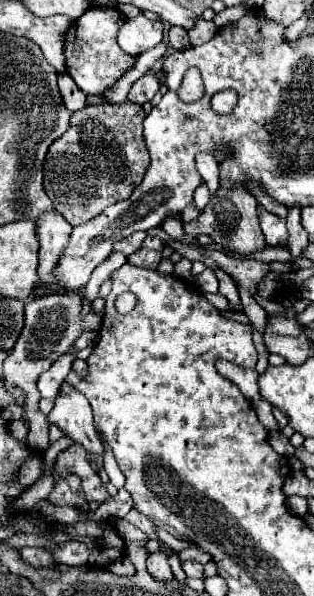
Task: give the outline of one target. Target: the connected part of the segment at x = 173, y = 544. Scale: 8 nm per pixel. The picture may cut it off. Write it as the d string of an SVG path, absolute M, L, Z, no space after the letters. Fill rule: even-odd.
M155 526L155 532L158 535L159 539L165 542L171 549L174 549L177 552L180 552L182 549L185 549L193 544L187 541L183 541L175 538L170 533L162 529L161 527Z

